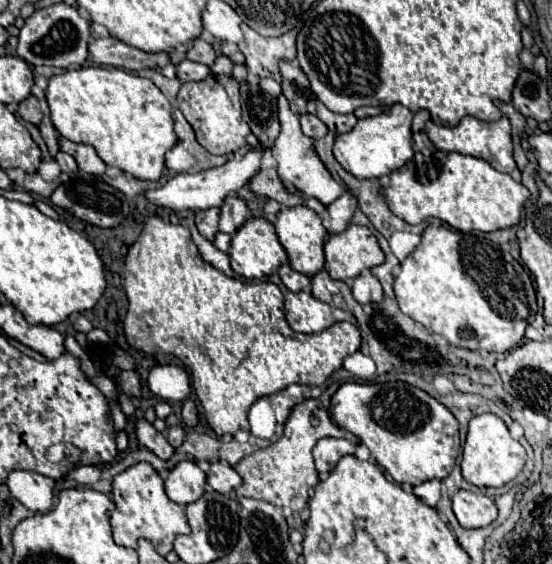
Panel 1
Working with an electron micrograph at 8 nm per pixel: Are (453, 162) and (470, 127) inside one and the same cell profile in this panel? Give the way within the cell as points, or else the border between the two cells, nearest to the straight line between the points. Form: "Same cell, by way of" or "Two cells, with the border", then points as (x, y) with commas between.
Two cells, with the border (437, 150), (445, 151), (447, 154), (457, 151), (462, 155), (471, 155), (472, 157), (483, 159), (494, 169), (502, 173), (510, 174)

